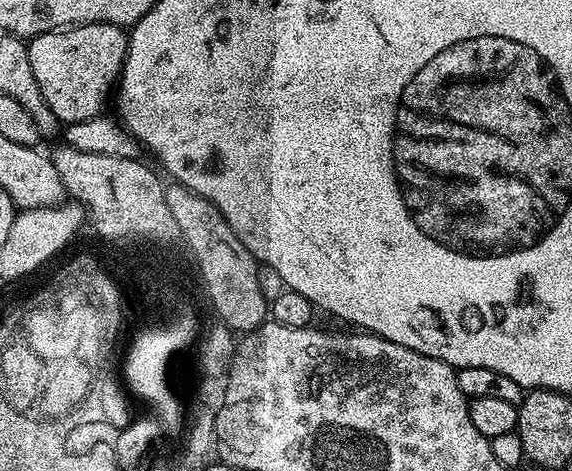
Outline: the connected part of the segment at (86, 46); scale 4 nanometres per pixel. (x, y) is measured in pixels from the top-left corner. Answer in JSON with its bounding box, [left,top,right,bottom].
[29,21,127,123]

